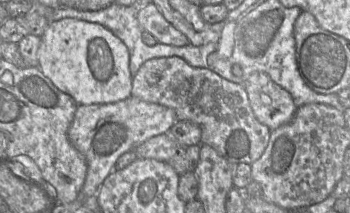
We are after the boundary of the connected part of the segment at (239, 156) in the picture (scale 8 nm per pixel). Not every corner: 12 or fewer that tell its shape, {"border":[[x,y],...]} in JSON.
{"border":[[180,57],[144,62],[131,96],[197,124],[231,164],[261,157],[271,130],[243,85]]}

